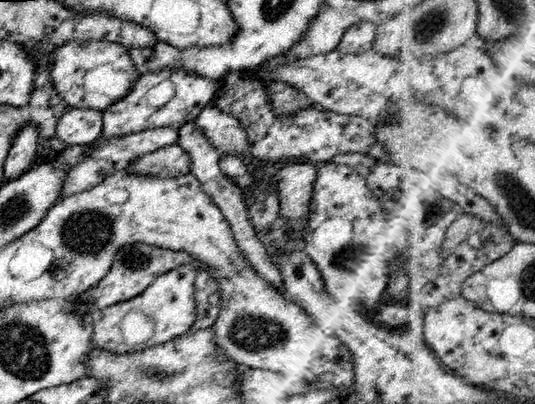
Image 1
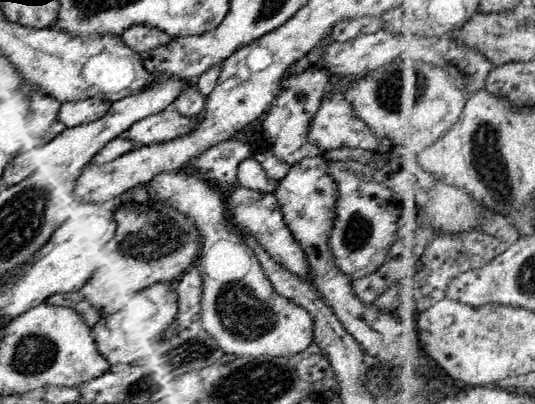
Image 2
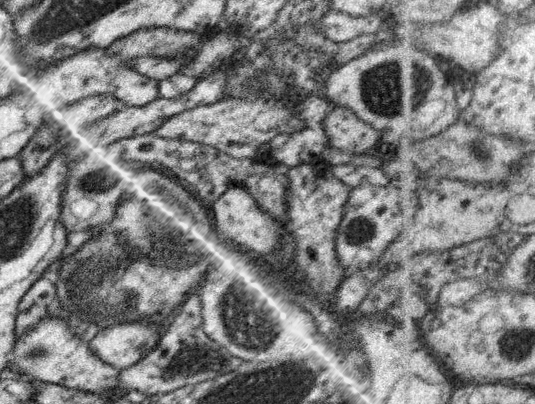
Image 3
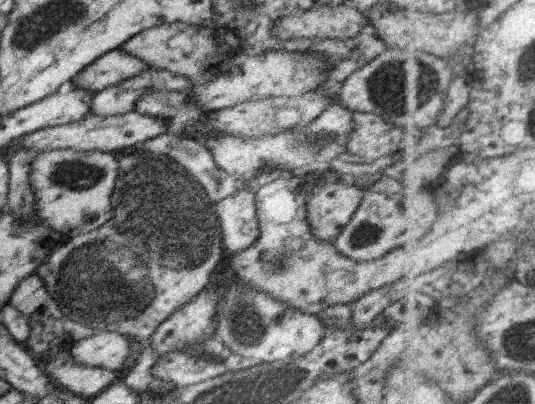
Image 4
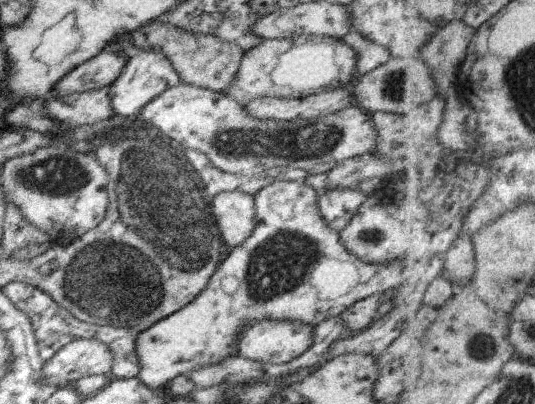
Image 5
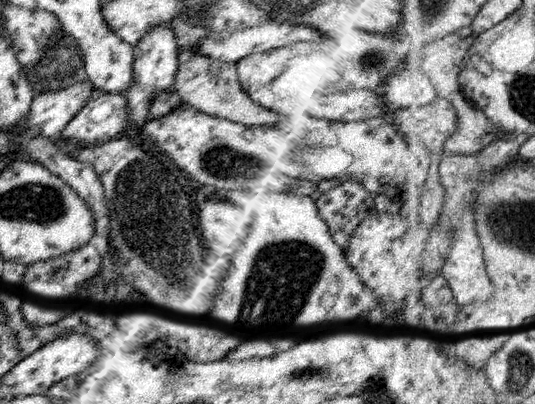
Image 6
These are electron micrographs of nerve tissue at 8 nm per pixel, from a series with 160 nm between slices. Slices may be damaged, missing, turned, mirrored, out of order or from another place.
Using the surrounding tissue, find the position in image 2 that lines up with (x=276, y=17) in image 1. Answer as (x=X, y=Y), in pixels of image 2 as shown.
(x=278, y=6)

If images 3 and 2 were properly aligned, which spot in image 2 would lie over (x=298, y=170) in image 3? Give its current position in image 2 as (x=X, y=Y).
(x=300, y=168)

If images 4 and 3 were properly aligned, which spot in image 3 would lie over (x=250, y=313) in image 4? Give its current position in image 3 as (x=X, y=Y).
(x=254, y=316)

